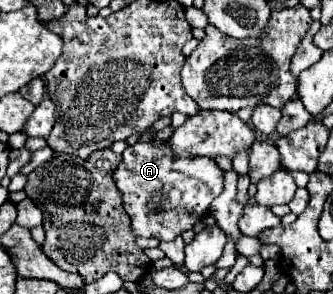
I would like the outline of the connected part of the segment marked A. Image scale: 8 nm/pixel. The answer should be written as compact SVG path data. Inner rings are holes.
M150 142L144 144L134 144L124 150L124 158L120 166L114 172L114 180L118 190L122 192L122 204L126 214L130 216L130 228L136 236L144 238L158 238L164 242L172 242L176 236L180 236L184 230L190 230L198 220L202 220L208 214L208 208L216 196L220 196L224 188L224 172L218 168L218 164L210 158L196 156L196 158L174 158L170 150L166 148L168 144L158 144L152 146ZM148 204L170 204L168 208L154 208Z

